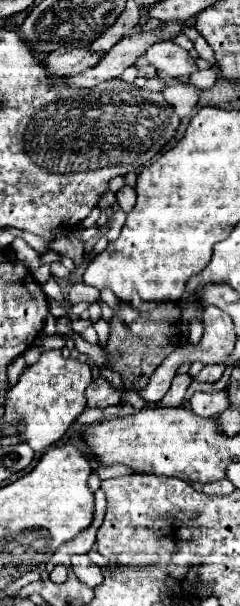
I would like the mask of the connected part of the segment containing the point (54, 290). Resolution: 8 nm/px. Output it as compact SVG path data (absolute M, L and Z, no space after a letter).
M50 277L49 280L42 286L42 290L48 298L53 298L56 301L61 302L61 306L63 307L66 306L60 287L53 277Z

